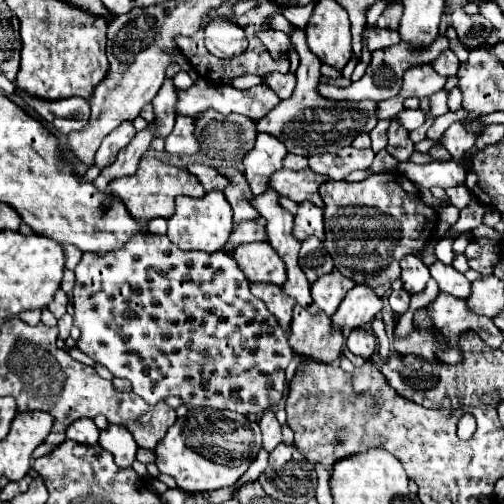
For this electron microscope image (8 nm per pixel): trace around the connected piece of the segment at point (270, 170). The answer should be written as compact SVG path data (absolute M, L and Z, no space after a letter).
M257 133L253 149L243 155L245 179L253 195L261 195L265 191L269 177L281 169L281 159L285 153L285 145L279 139L273 139L273 135Z

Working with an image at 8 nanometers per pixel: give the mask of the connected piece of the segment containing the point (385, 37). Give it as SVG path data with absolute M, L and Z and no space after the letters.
M375 27L373 31L365 31L365 37L367 37L369 51L387 49L387 47L393 47L393 45L401 43L399 31L389 31L389 29L379 29L379 27Z

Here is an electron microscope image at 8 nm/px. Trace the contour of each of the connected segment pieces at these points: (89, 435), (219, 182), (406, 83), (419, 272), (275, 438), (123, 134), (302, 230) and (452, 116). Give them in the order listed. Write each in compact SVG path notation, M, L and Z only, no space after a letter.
M77 419L67 429L67 439L83 443L83 445L95 445L99 439L99 429L95 427L93 419Z
M191 163L187 165L187 169L197 175L197 179L201 181L201 185L205 187L205 191L211 191L211 189L223 189L227 185L227 177L221 175L219 171L215 171L213 167L207 167L207 165L201 165L201 163Z
M431 65L411 67L403 75L403 87L401 87L401 93L397 95L397 101L403 101L407 97L419 97L419 99L429 97L431 93L443 89L445 81L447 79L437 75L437 71L433 71Z
M407 255L405 259L401 259L401 281L403 281L403 289L407 293L411 293L411 295L421 293L429 279L431 279L429 269L419 257Z
M267 411L265 415L261 415L259 427L263 433L263 447L271 453L277 447L277 443L281 443L281 425L275 419L275 411Z
M121 123L121 127L117 127L113 133L109 133L103 141L101 147L97 149L95 155L95 165L97 167L107 167L113 163L113 159L117 157L117 153L129 145L129 141L135 137L135 127L133 123Z
M309 201L299 203L297 215L295 215L295 225L293 225L293 235L303 241L309 235L315 235L319 239L325 237L325 229L323 229L323 209L315 207Z
M460 108L456 112L448 112L445 115L435 118L432 126L428 129L426 137L433 140L436 144L440 143L440 139L444 131L454 122L461 121L468 115L467 111Z

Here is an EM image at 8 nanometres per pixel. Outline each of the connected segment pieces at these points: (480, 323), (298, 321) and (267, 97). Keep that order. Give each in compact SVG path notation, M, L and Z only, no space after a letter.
M439 295L425 305L429 307L429 315L433 315L433 335L445 335L445 343L449 343L449 351L437 351L437 359L441 363L461 363L463 355L457 347L457 339L463 331L469 331L469 327L477 335L489 335L489 337L503 337L501 331L497 331L493 319L485 319L483 315L475 315L469 311L467 303L463 299L453 299L453 295Z
M295 305L289 325L289 345L295 353L331 363L341 355L343 331L333 331L333 323L323 311L309 315L301 305Z
M201 79L199 83L195 83L193 87L189 87L187 91L179 91L179 103L177 103L177 113L179 115L189 115L189 117L195 117L197 113L203 113L207 109L215 109L223 115L229 115L229 113L243 113L251 119L261 119L273 105L279 103L279 97L277 93L269 87L269 85L255 85L251 89L245 89L245 91L239 91L231 85L223 85L223 83L211 83L207 79Z

